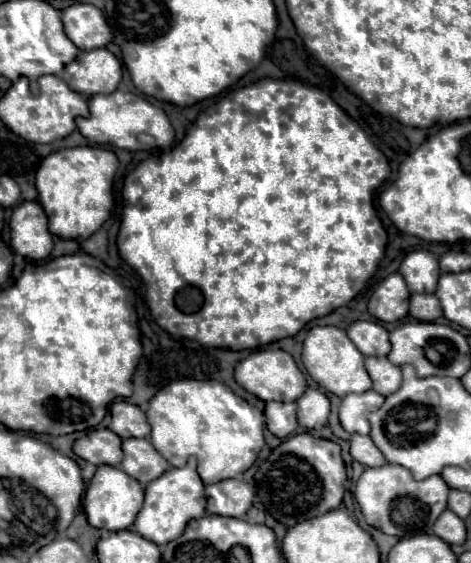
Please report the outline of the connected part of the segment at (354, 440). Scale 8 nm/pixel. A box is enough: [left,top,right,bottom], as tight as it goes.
[349,435,387,467]

